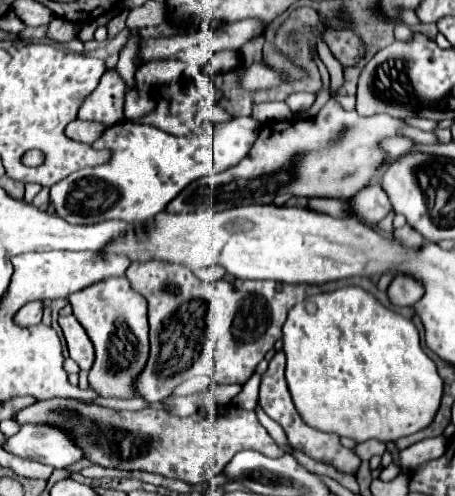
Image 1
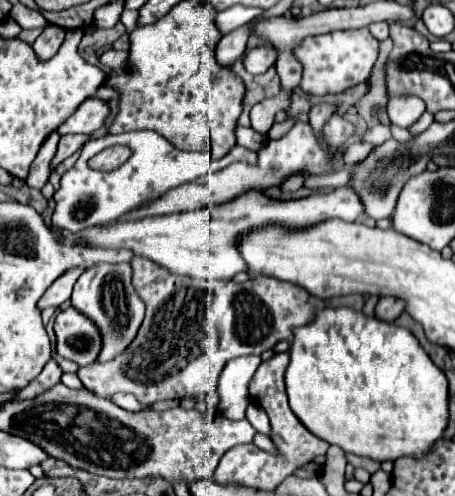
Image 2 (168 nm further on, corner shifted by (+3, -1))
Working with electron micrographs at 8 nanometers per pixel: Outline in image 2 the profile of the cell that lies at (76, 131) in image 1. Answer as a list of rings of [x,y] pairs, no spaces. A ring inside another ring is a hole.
[[[64,135],[64,137],[60,137],[58,151],[56,151],[54,159],[50,161],[50,173],[54,173],[54,169],[56,169],[66,157],[70,157],[72,153],[76,153],[86,141],[88,141],[86,135]]]

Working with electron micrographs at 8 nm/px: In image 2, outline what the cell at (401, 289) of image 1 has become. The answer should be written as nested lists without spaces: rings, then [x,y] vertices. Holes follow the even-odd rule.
[[[380,297],[376,303],[376,319],[392,323],[400,313],[404,311],[404,301],[394,299],[394,297]]]

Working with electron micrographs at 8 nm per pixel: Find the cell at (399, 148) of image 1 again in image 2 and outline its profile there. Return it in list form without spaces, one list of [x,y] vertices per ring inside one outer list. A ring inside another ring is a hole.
[[[354,141],[350,143],[346,149],[344,149],[344,163],[346,165],[352,165],[352,163],[358,163],[360,159],[364,159],[364,155],[368,155],[368,151],[372,151],[374,145],[368,145],[368,143],[360,143],[360,141]]]

